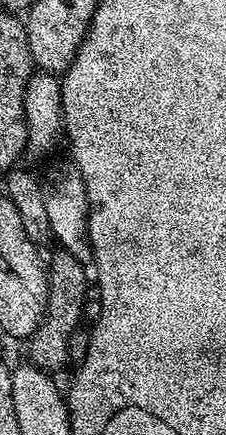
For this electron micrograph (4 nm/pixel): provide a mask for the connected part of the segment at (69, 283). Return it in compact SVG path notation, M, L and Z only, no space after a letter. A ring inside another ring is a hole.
M57 251L52 262L47 262L48 274L48 310L44 313L44 322L36 328L27 342L31 364L45 371L60 369L68 361L68 344L72 341L72 332L84 313L84 300L88 297L89 270L65 251Z

